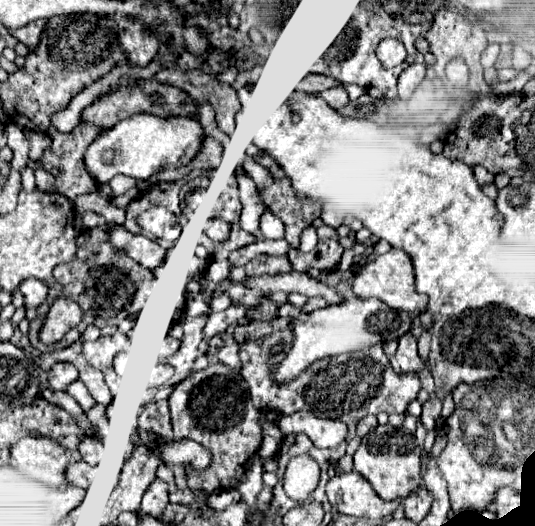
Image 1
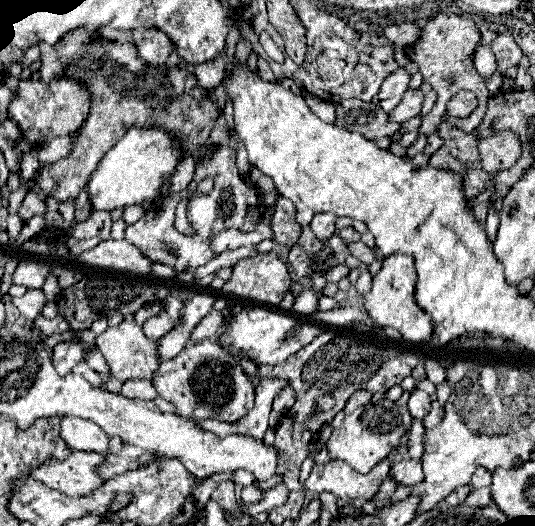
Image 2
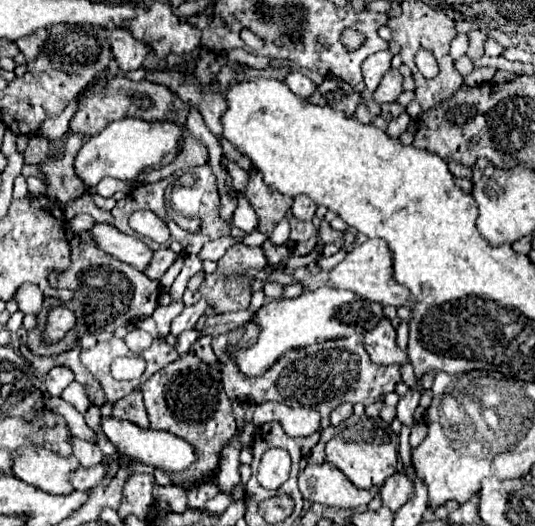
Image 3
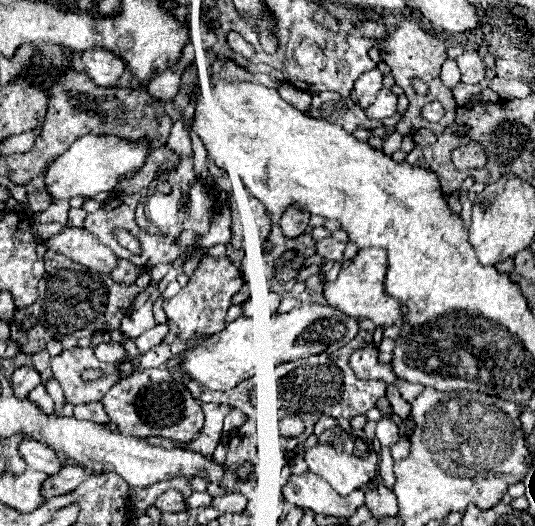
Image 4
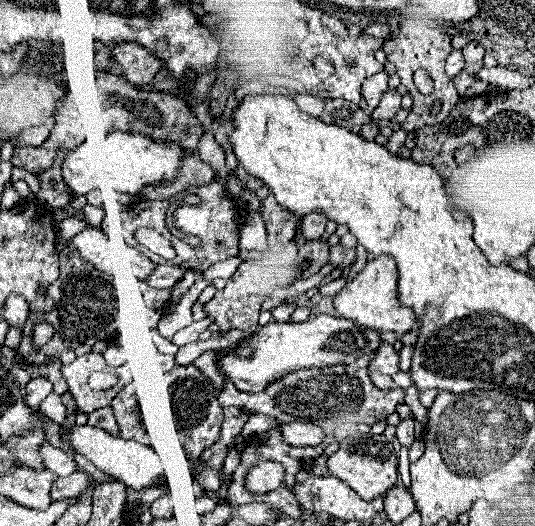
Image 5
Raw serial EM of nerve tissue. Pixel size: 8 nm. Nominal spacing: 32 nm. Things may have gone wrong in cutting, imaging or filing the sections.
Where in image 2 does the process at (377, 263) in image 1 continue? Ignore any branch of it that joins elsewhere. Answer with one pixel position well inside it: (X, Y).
(393, 300)

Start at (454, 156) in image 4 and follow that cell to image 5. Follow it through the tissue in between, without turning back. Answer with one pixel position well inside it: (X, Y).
(468, 153)

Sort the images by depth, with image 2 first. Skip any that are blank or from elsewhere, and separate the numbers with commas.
2, 4, 5, 3, 1

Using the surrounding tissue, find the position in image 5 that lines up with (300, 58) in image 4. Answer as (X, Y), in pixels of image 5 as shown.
(316, 68)

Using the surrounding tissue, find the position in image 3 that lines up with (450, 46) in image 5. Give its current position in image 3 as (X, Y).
(453, 31)

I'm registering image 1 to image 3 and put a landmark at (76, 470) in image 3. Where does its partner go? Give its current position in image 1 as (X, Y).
(80, 465)

